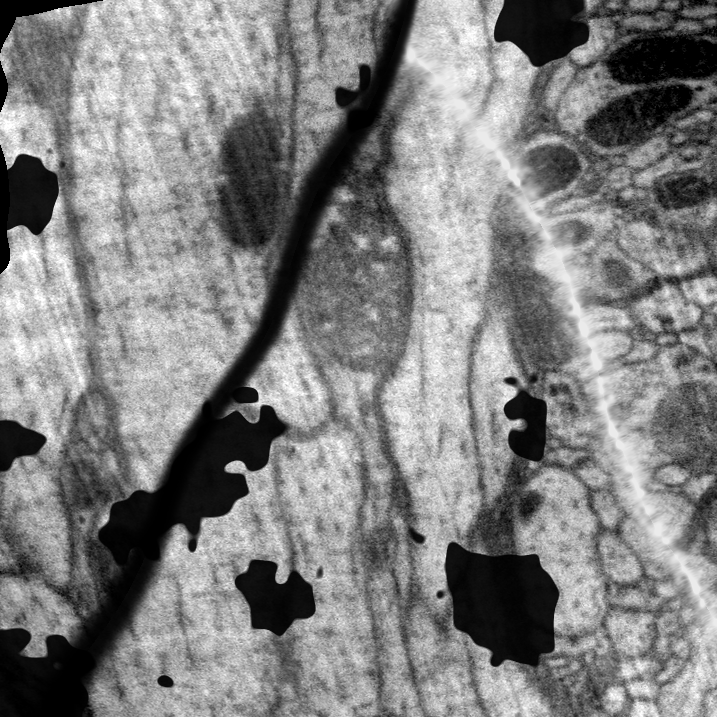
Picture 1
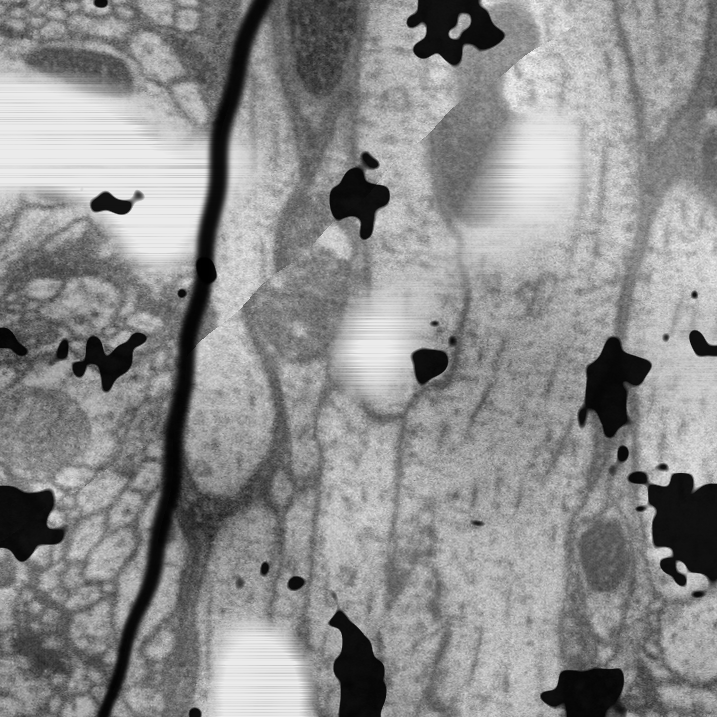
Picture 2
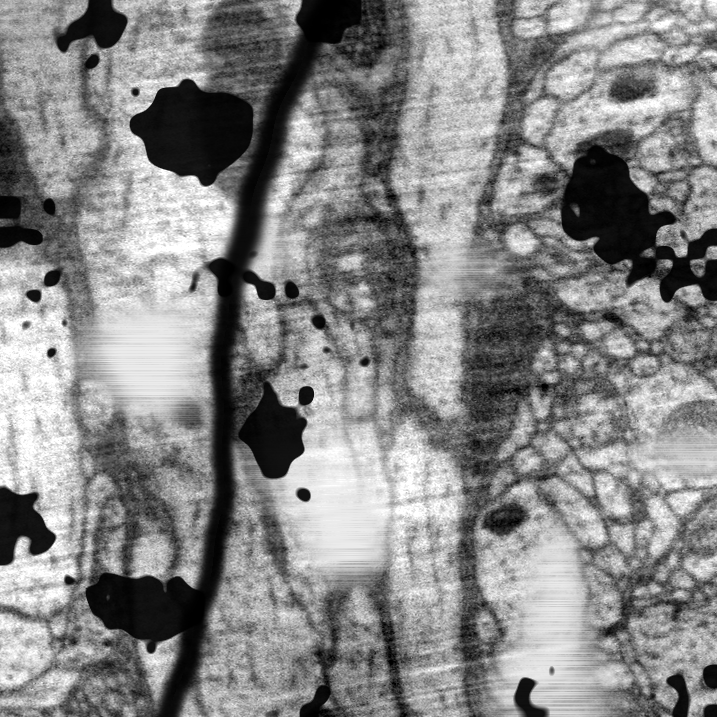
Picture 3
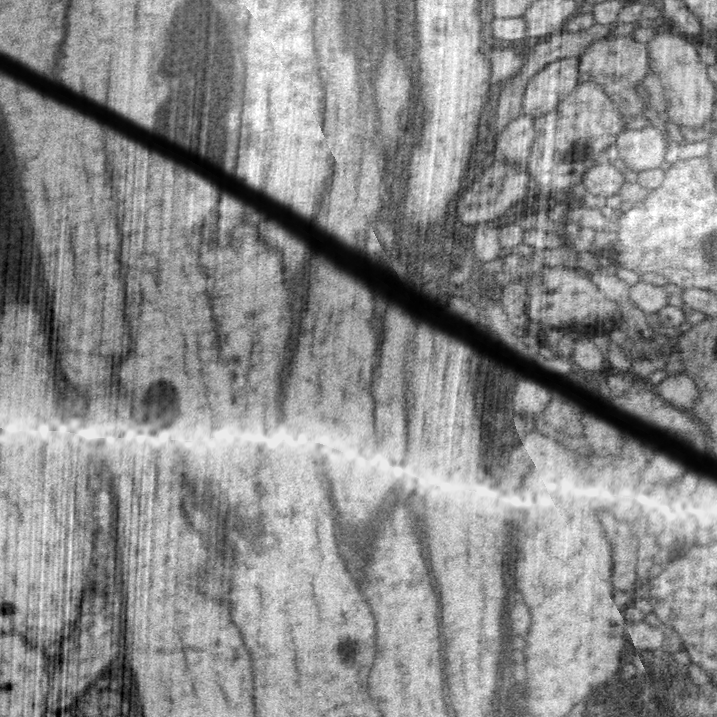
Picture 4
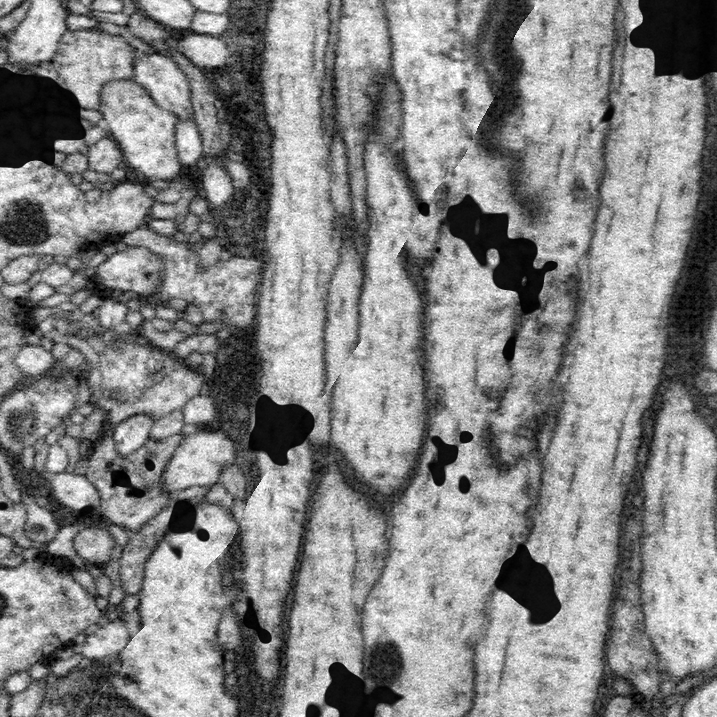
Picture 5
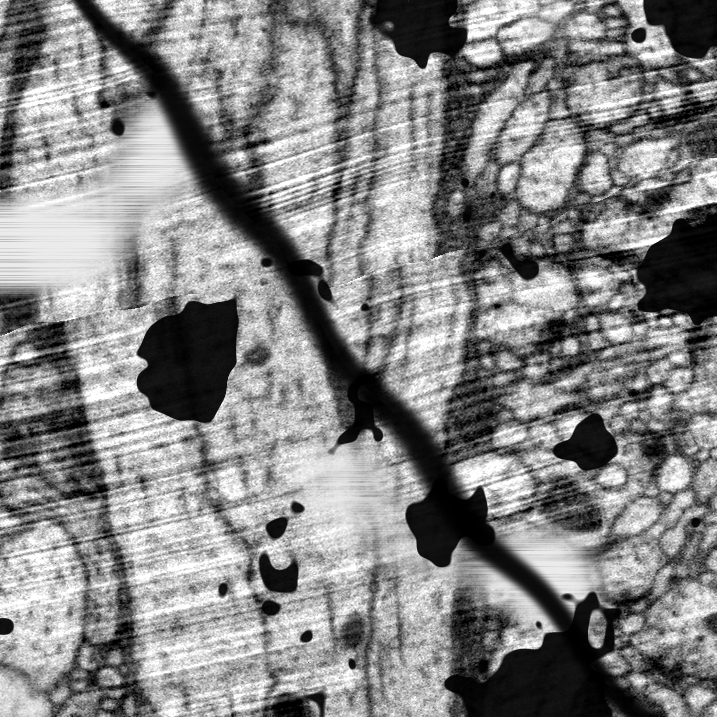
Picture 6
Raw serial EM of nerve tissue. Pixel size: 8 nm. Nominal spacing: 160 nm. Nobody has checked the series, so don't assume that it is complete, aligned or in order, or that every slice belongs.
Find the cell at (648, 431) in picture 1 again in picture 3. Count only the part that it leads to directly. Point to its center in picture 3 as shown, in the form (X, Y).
(682, 422)

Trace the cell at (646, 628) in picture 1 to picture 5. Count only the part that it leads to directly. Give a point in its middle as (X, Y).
(141, 544)

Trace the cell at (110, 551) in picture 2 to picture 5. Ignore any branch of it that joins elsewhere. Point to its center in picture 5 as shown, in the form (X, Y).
(198, 462)

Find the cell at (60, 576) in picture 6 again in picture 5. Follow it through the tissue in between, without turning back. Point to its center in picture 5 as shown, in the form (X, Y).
(691, 606)

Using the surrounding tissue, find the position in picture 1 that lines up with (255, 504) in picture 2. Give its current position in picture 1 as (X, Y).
(422, 499)

